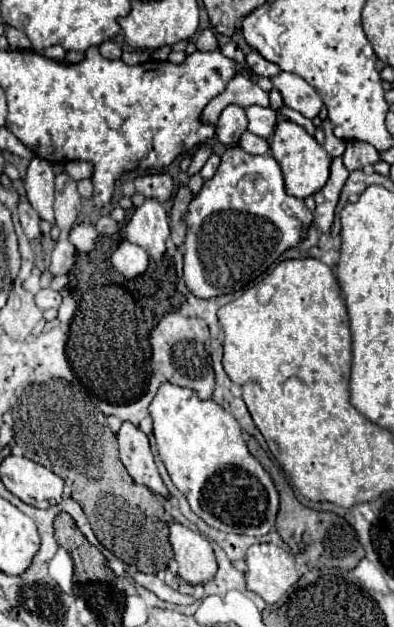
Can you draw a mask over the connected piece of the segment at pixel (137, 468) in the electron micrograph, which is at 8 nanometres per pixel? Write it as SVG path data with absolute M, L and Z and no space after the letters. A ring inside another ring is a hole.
M128 421L122 423L116 437L118 437L120 459L122 459L124 467L128 469L128 473L132 475L132 479L168 499L170 493L156 469L148 437L136 425L132 425Z

